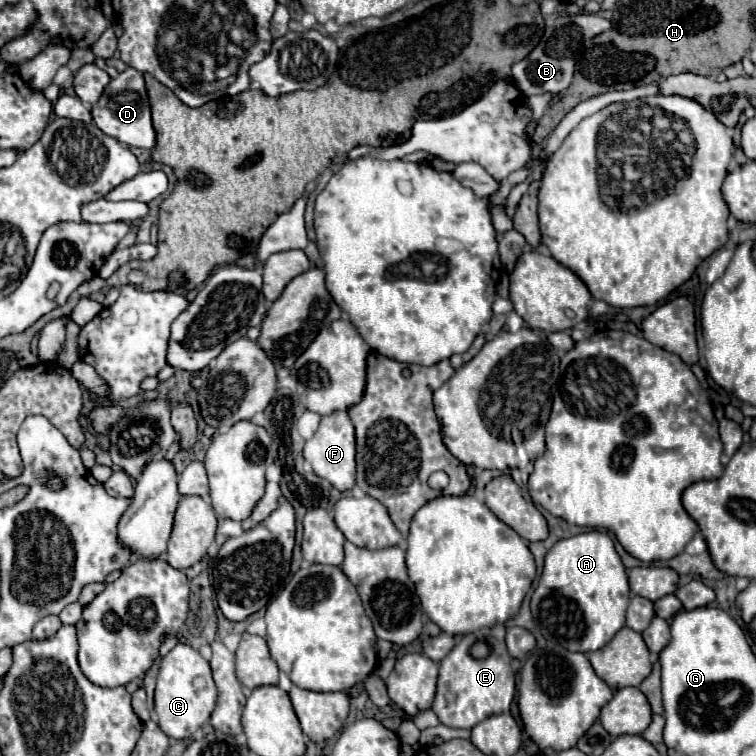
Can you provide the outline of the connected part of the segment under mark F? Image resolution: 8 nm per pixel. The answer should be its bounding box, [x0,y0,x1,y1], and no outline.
[303,411,356,491]

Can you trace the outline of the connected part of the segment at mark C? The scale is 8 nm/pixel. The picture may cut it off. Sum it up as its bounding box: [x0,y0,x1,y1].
[155,643,217,739]

